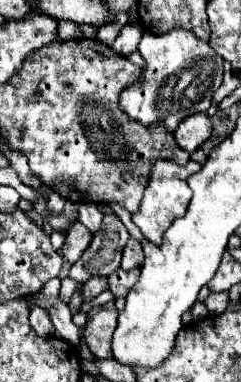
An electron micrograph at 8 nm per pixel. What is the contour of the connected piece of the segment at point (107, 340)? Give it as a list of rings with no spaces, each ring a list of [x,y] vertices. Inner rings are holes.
[[[101,308],[89,316],[83,330],[83,338],[95,358],[103,360],[111,356],[111,338],[117,326],[117,316],[119,312],[115,308]]]

